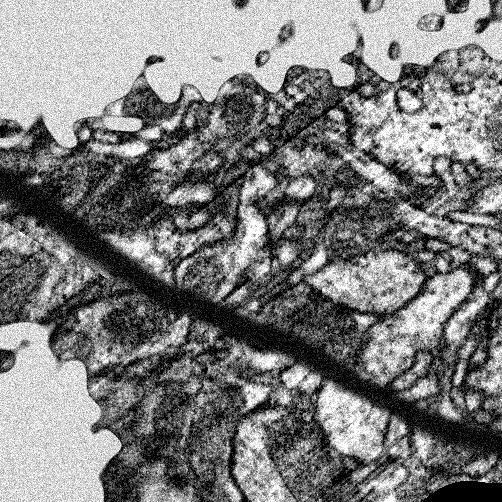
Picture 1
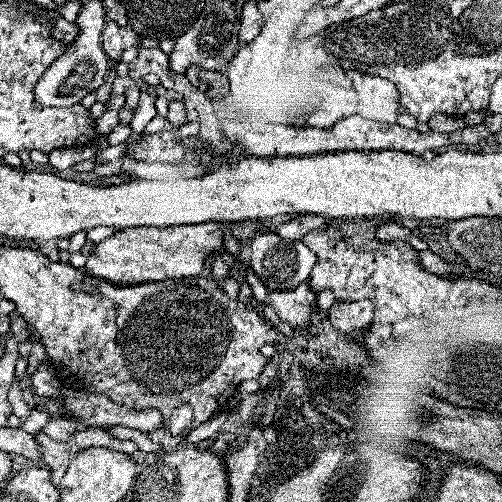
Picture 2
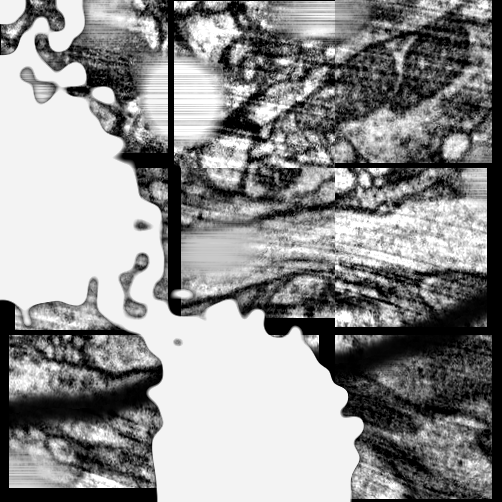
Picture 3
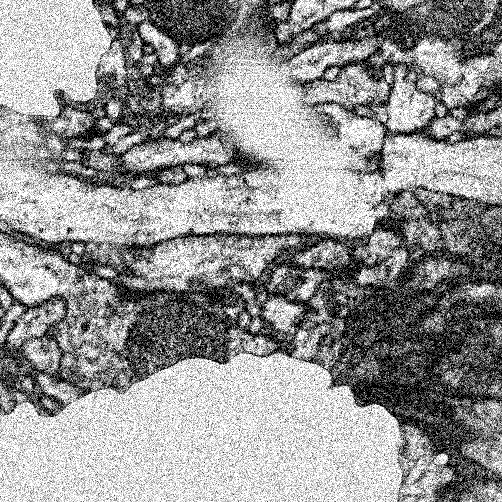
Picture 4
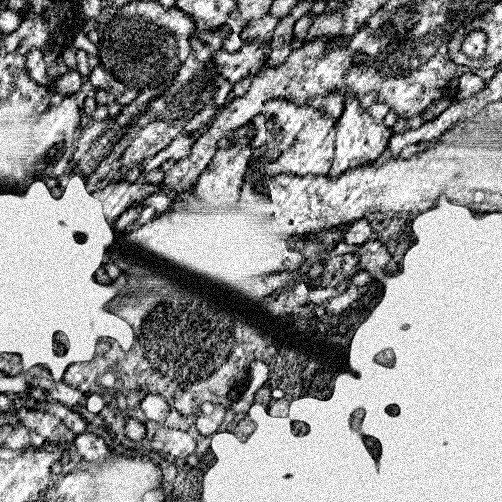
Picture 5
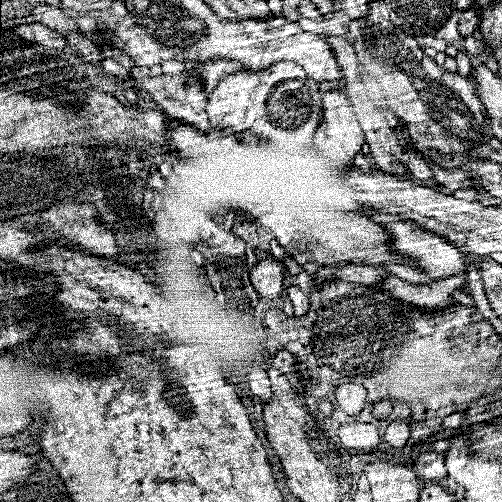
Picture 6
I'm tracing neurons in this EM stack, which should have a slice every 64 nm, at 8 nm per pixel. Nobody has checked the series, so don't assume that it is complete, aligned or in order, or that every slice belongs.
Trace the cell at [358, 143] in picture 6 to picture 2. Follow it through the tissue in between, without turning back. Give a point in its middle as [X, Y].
[254, 67]

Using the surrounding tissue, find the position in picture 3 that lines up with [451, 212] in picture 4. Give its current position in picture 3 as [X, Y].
[394, 283]

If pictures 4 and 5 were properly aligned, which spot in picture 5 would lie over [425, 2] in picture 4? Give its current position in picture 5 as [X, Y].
[365, 12]

